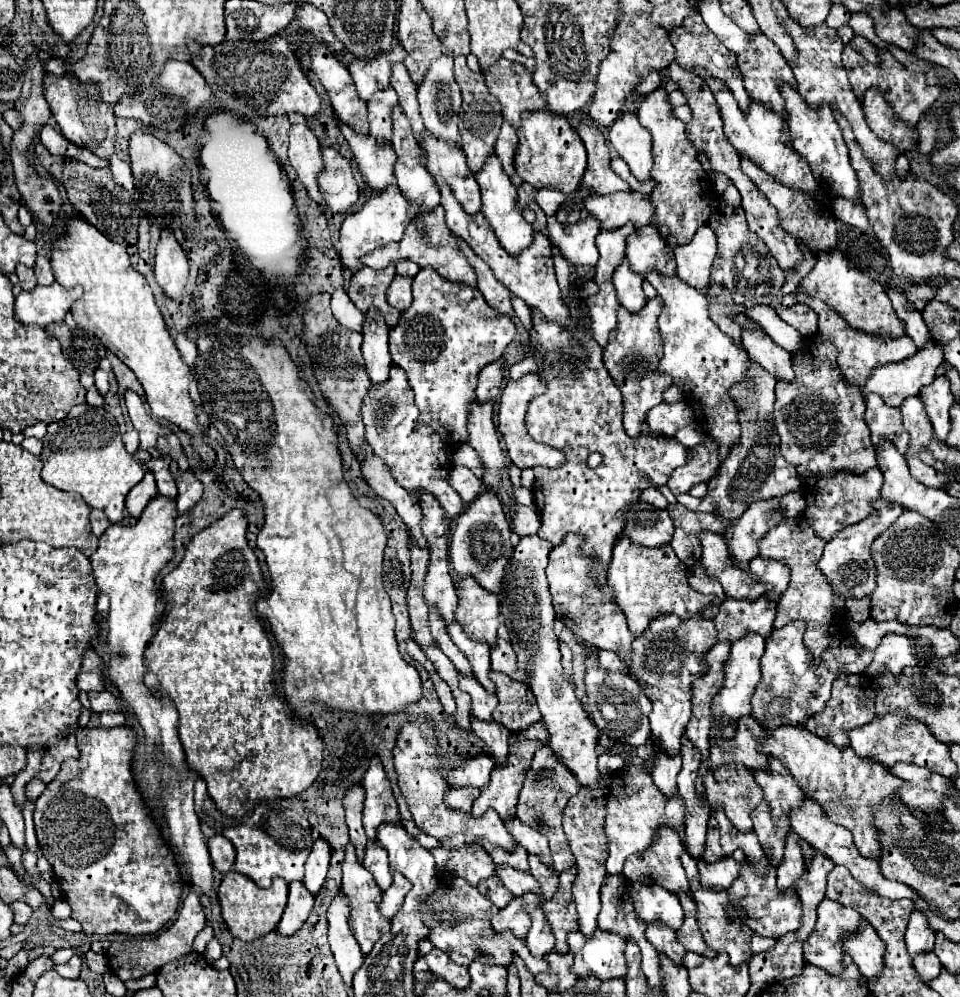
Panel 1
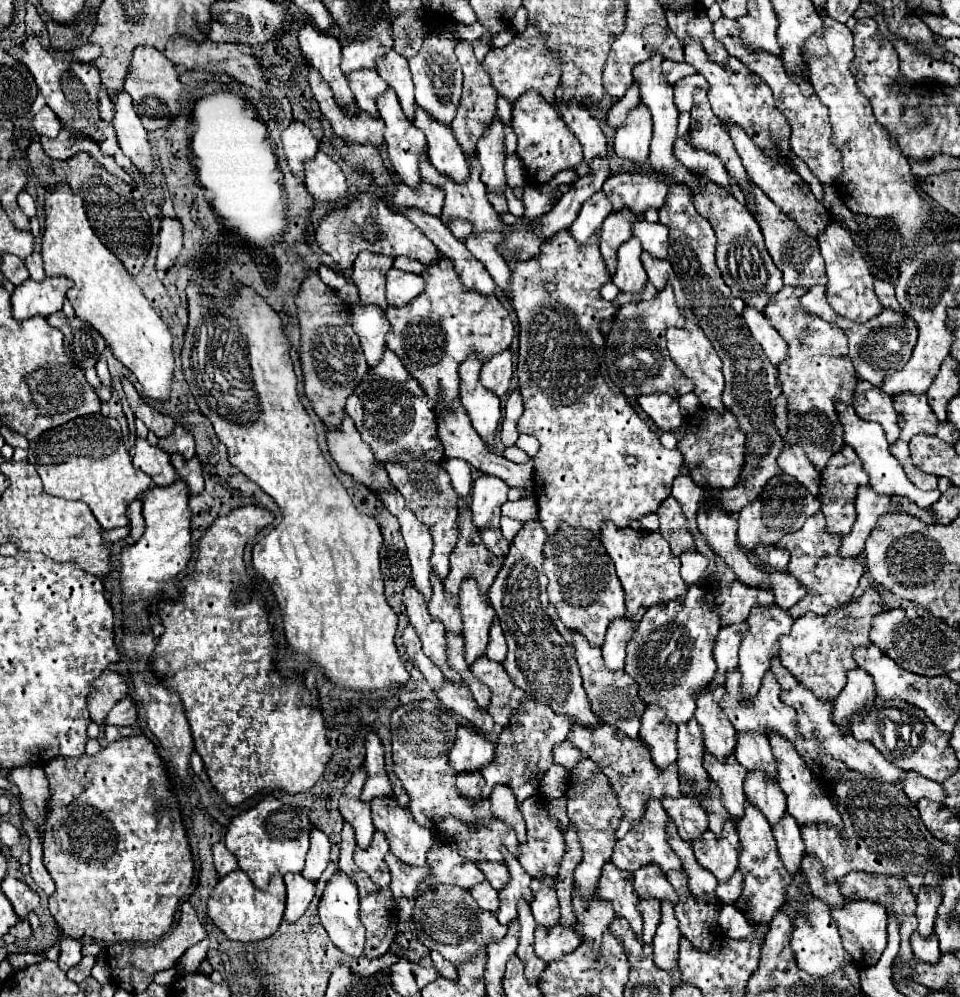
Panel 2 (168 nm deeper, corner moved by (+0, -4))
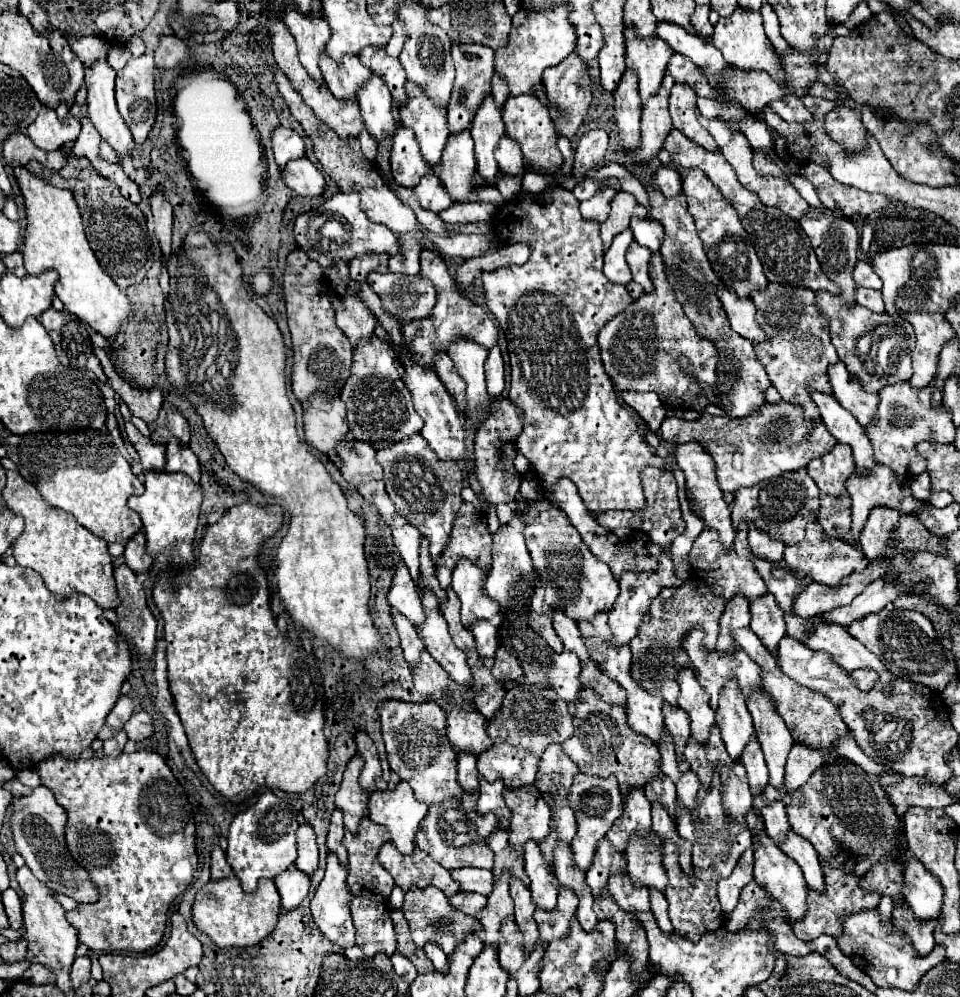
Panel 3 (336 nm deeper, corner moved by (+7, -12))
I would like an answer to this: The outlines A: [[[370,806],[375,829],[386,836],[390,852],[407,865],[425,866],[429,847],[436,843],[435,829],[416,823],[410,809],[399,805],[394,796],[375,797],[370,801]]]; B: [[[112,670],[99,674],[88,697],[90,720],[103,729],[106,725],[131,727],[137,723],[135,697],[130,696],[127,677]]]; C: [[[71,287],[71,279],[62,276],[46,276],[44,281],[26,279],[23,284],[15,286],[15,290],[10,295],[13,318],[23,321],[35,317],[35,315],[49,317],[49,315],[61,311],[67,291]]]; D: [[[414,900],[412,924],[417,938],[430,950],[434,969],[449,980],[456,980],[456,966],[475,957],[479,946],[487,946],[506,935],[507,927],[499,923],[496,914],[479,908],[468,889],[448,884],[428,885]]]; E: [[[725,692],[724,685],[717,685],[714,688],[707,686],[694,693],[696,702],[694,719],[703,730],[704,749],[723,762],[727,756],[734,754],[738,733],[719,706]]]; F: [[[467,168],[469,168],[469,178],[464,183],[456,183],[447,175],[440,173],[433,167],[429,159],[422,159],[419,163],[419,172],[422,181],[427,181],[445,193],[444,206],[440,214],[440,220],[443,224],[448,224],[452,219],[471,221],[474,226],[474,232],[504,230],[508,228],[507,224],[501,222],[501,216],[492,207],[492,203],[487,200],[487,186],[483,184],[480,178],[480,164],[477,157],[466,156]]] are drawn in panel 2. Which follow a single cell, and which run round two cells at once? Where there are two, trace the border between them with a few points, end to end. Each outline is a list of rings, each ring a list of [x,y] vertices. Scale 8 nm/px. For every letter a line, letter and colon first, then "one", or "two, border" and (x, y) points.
A: one
B: two, border (129, 696), (119, 700), (108, 711), (104, 720), (105, 725)
C: one
D: two, border (430, 951), (437, 951), (456, 965)
E: one
F: one

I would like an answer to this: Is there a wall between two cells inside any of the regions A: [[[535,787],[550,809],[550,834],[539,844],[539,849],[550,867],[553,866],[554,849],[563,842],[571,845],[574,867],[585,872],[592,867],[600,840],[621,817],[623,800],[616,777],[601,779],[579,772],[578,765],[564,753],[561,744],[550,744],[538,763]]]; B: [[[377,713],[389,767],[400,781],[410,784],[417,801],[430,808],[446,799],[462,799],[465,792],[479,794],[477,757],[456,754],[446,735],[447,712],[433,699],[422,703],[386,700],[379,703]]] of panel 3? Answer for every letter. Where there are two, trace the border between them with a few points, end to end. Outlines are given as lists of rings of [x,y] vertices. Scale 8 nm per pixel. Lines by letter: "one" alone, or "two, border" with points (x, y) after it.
A: two, border (578, 771), (572, 778), (567, 792), (567, 799), (576, 826), (575, 833), (569, 844)
B: two, border (457, 754), (456, 779), (464, 792)

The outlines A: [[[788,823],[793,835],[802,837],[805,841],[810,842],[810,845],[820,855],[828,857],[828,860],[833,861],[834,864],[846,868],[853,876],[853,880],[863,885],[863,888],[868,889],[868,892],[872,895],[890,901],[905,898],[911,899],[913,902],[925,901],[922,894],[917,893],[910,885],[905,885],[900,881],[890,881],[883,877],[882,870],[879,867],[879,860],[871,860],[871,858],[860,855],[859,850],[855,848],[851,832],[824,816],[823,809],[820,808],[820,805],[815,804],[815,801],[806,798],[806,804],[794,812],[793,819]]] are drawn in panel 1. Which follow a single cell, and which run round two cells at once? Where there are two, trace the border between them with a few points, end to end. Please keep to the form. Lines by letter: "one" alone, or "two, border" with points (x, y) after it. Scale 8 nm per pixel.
A: one

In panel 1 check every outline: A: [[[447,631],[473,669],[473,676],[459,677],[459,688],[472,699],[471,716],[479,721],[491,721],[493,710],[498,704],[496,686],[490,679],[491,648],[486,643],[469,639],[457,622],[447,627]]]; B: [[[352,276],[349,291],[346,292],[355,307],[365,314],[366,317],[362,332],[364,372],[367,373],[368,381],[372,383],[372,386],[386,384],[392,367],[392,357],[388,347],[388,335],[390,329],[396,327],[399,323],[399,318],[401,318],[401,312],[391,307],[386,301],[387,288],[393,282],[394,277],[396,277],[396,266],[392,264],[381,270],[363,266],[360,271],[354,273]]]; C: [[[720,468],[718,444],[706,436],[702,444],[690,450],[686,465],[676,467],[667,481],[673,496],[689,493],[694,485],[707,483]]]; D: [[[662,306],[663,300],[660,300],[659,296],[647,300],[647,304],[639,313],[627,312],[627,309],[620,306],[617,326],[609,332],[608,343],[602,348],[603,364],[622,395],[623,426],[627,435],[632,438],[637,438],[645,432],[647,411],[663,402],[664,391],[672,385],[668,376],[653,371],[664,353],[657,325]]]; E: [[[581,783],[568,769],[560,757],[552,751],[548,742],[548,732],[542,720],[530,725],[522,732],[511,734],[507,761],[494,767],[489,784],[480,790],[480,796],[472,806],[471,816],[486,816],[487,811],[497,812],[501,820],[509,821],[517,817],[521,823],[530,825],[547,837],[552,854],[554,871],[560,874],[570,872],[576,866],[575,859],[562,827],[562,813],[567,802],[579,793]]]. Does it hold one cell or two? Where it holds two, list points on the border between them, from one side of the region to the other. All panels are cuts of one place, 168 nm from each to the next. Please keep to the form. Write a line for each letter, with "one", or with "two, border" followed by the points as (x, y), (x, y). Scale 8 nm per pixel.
A: two, border (474, 675), (474, 678), (488, 692), (495, 694)
B: two, border (366, 314), (372, 307), (383, 319), (389, 330)
C: one
D: one
E: two, border (548, 742), (544, 743), (533, 754), (530, 764), (523, 774), (515, 806), (516, 815)

